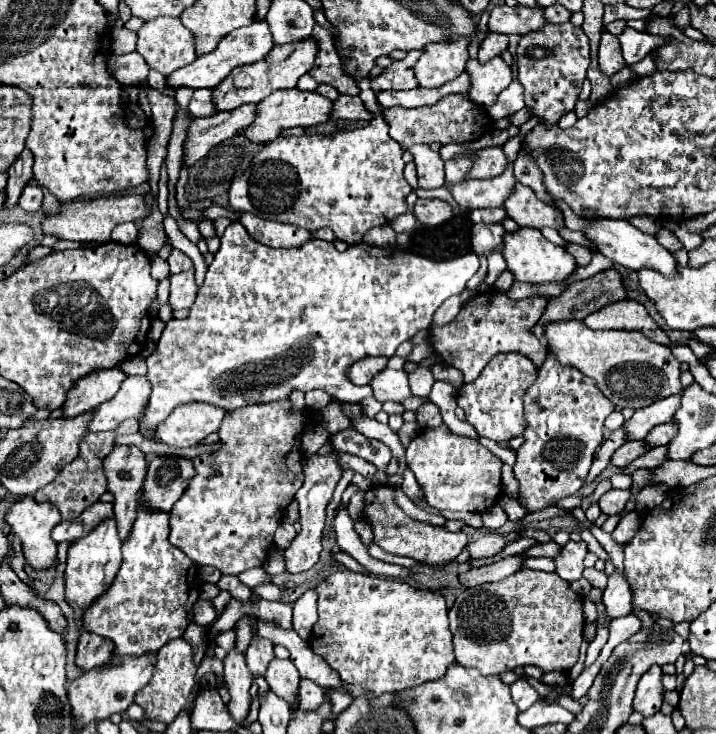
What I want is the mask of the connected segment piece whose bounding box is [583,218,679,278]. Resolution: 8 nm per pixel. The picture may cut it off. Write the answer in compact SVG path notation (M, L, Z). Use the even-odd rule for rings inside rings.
M595 218L595 224L587 230L583 230L587 234L587 238L591 238L597 244L597 252L601 252L603 256L611 258L617 264L623 264L625 268L631 270L643 270L643 268L651 268L667 278L673 278L675 274L679 274L679 266L675 256L663 248L655 236L649 236L641 230L637 230L633 224L629 224L627 220L609 220L609 218Z

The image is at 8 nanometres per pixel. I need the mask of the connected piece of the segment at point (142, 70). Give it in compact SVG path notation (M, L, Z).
M139 52L109 56L109 70L123 86L131 86L137 82L145 82L149 74L149 66Z

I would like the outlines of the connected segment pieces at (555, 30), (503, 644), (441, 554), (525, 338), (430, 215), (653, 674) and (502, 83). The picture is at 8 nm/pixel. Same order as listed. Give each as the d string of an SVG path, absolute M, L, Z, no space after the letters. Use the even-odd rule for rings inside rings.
M545 24L539 32L529 32L521 38L517 46L517 64L519 64L519 82L525 88L525 104L531 112L543 118L545 124L557 124L557 120L575 108L579 100L579 90L589 68L589 42L579 26L567 24ZM545 48L547 56L533 58L529 50Z
M523 568L501 582L481 584L475 588L463 590L453 608L449 610L455 660L461 666L477 668L481 674L501 674L515 670L517 666L539 666L543 672L569 672L579 660L579 648L583 642L583 598L569 586L567 580L559 578L555 572L547 574L541 570Z
M373 484L365 492L365 504L361 510L361 518L373 528L375 544L381 546L385 552L391 552L397 556L409 556L419 562L431 564L431 566L453 560L469 542L465 532L449 532L443 526L433 526L429 522L421 522L421 520L407 516L395 502L395 488L393 486Z
M487 291L467 301L461 312L451 324L431 330L431 344L437 356L455 368L459 368L465 376L465 382L473 382L475 376L485 368L485 364L499 352L519 352L535 362L539 368L547 356L547 348L531 334L531 326L535 326L547 306L547 298L531 296L527 300L511 300L501 292ZM478 302L481 304L478 310ZM465 310L467 316L465 316Z
M429 198L429 200L417 200L415 204L415 216L423 226L439 226L453 218L453 206L445 200L439 198Z
M655 664L655 668L649 668L639 684L637 684L637 694L633 700L633 710L643 714L645 718L653 716L659 712L663 704L663 684L661 684L661 668Z
M493 58L485 64L479 64L477 60L469 60L467 62L467 72L471 76L469 98L483 108L493 106L497 102L499 94L513 80L511 68L503 62L503 58Z

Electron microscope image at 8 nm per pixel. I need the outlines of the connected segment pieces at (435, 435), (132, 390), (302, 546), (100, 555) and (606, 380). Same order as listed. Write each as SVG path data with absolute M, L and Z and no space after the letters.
M445 424L439 428L423 428L419 436L415 436L407 448L407 466L413 470L419 486L427 502L437 510L453 510L453 512L483 512L489 510L497 498L501 496L501 466L503 462L491 454L477 440L467 436L453 434Z
M127 376L119 392L95 410L95 418L89 424L91 432L115 430L127 418L139 418L151 396L151 382L147 376Z
M335 452L327 454L327 456L311 456L307 460L303 460L303 472L305 472L305 482L299 488L299 492L295 494L295 500L299 504L299 512L301 512L301 532L297 534L297 538L291 542L291 546L285 550L285 564L287 564L287 572L291 574L299 574L309 570L317 560L319 560L319 552L321 552L321 532L325 526L325 506L331 500L333 488L337 484L337 480L341 478L341 468L335 462Z
M109 518L101 522L91 534L79 538L73 542L67 554L67 570L65 570L65 586L67 586L67 604L77 606L81 612L85 612L107 588L111 586L111 580L115 580L119 568L121 568L123 556L121 556L121 540L117 536L115 518Z
M559 320L545 324L543 332L549 352L561 362L579 368L593 378L597 388L617 408L645 408L657 400L677 394L683 386L679 382L679 362L663 344L647 340L641 332L625 330L591 330L577 320Z

